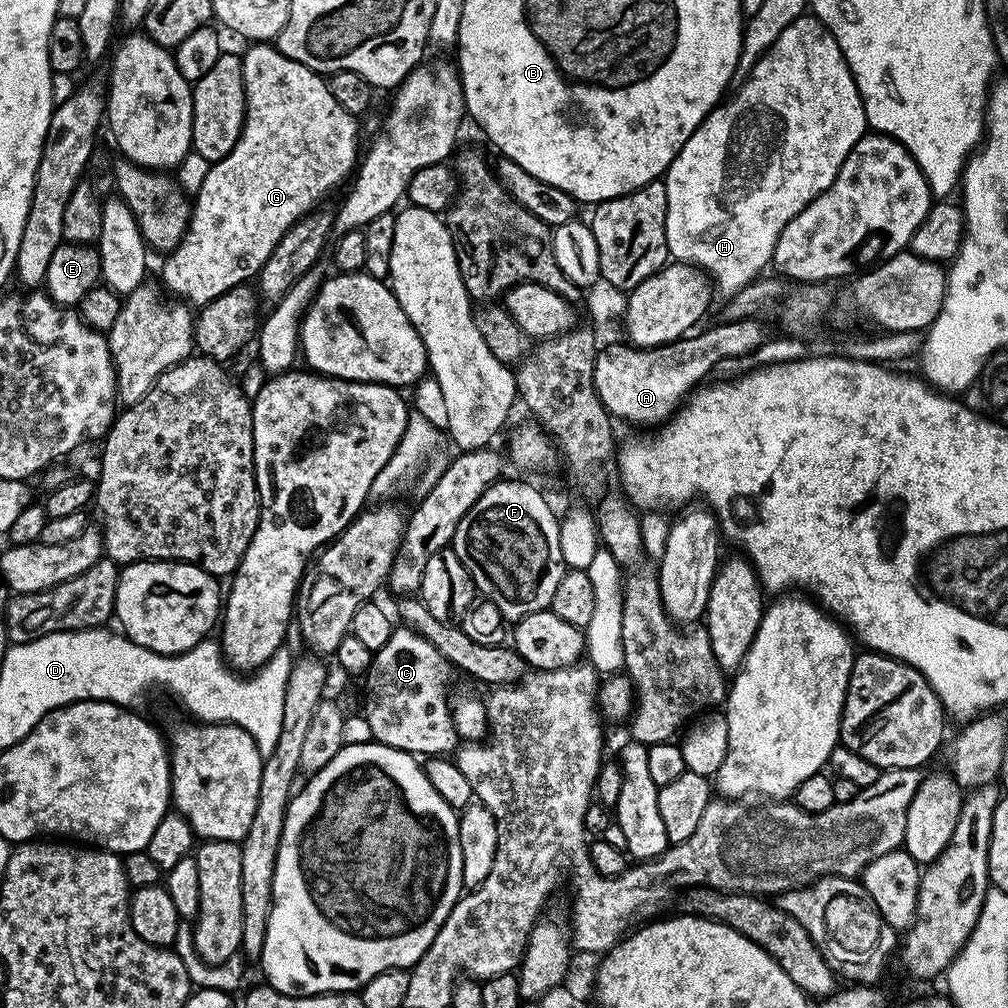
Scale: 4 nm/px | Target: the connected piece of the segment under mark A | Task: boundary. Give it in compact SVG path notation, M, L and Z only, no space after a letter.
M756 318L720 322L709 332L697 331L657 348L638 348L628 342L608 344L605 348L603 345L594 362L594 390L600 405L617 421L629 420L632 424L651 426L663 424L693 389L712 376L716 362L727 356L746 355L765 342L766 334L760 322Z

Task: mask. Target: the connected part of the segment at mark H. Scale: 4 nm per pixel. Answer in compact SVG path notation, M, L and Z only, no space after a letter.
M805 14L790 22L790 26L786 26L786 30L778 34L778 42L774 42L774 46L770 46L770 50L756 63L750 78L746 78L741 88L735 89L723 103L713 108L712 113L696 127L694 134L690 134L686 146L682 146L682 150L664 173L662 179L666 186L666 246L669 257L682 264L694 264L698 268L703 268L714 281L715 291L719 295L721 292L721 297L727 298L742 290L767 269L764 267L772 264L772 255L784 227L808 203L818 198L818 194L822 194L830 187L842 162L846 162L852 147L866 135L867 128L866 101L858 90L856 80L848 69L846 58L831 30L812 14Z

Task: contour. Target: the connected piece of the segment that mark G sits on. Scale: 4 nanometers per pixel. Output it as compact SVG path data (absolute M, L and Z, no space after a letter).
M256 42L249 48L252 49L246 54L243 53L242 56L244 65L245 114L244 126L240 131L240 137L238 137L234 148L224 158L209 167L202 186L194 193L192 217L188 220L188 229L184 231L184 237L180 240L179 246L171 249L170 254L165 255L168 257L165 258L164 269L160 272L161 278L164 279L165 285L163 284L163 287L169 293L172 291L173 294L171 293L171 295L173 297L179 298L192 306L208 304L214 298L229 292L231 288L241 287L245 282L251 281L253 277L260 273L266 258L270 258L274 246L278 246L282 234L286 234L286 230L290 230L290 226L294 226L303 216L313 211L319 205L316 203L319 200L326 199L344 179L347 181L353 175L354 169L358 164L358 153L361 151L360 128L356 125L359 124L357 117L351 116L349 112L342 110L342 106L338 106L338 102L334 102L334 94L330 94L328 81L321 73L314 72L312 69L294 62L294 58L286 58L286 54L279 52L271 43Z

